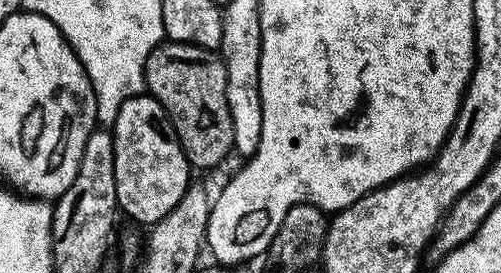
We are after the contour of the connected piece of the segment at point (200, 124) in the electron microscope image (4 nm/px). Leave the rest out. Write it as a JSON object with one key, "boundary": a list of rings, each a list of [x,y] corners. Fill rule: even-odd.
{"boundary":[[[161,42],[146,61],[144,85],[147,94],[153,95],[162,105],[162,109],[166,109],[184,155],[193,168],[216,167],[228,154],[233,154],[234,121],[230,117],[230,105],[226,101],[227,84],[223,58],[215,50],[196,47],[192,43]]]}

